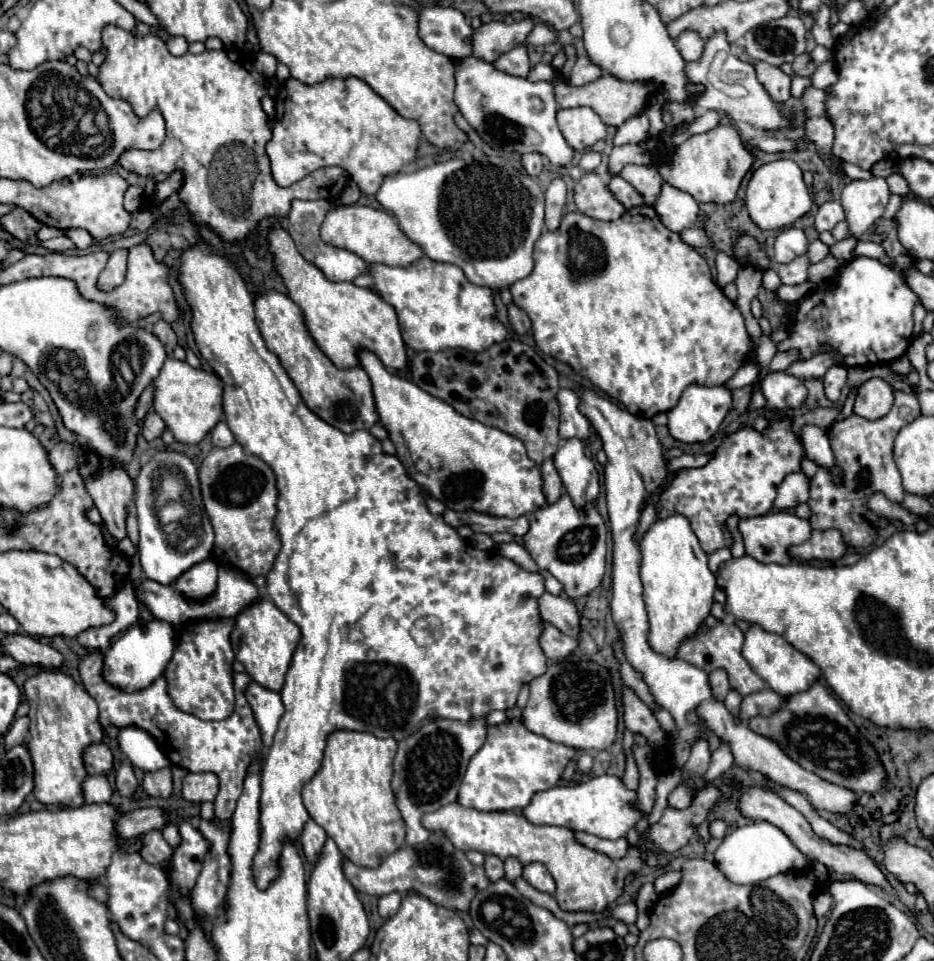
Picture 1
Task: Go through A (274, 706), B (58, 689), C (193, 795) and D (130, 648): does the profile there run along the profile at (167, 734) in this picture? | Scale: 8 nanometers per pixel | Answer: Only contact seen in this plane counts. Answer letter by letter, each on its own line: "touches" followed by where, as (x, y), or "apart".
A: touches (254, 714)
B: touches (96, 705)
C: touches (212, 773)
D: touches (119, 687)

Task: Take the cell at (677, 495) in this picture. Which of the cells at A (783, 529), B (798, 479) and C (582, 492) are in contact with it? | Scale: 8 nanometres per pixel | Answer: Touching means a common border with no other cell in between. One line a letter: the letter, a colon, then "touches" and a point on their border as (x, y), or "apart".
A: touches (754, 516)
B: touches (780, 483)
C: apart

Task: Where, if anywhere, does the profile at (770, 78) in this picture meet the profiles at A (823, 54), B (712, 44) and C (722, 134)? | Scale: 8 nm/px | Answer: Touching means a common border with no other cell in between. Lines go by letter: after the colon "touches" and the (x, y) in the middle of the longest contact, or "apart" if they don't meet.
A: apart
B: touches (764, 86)
C: apart

